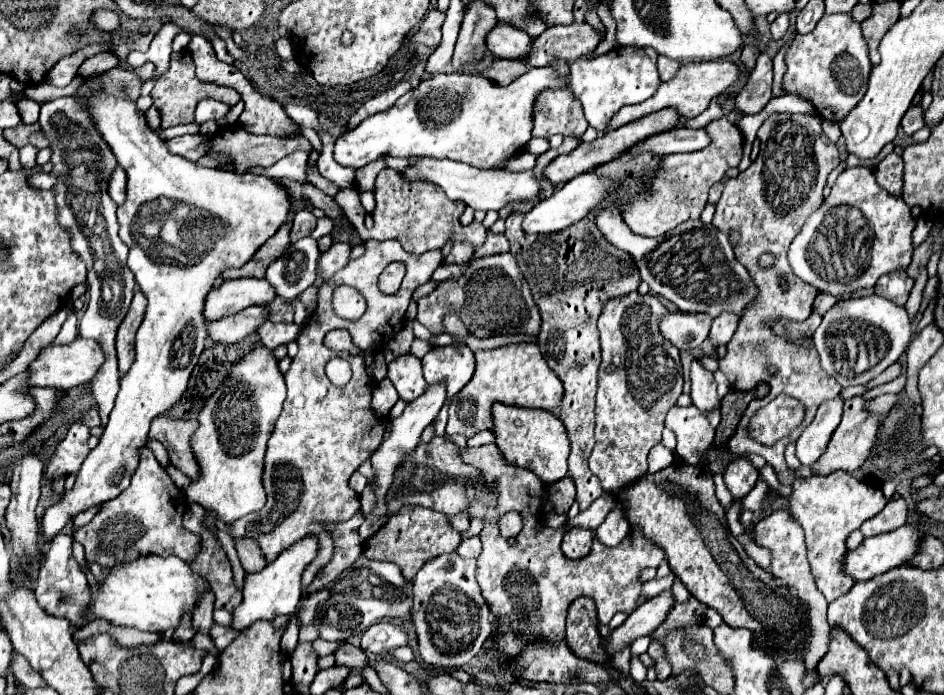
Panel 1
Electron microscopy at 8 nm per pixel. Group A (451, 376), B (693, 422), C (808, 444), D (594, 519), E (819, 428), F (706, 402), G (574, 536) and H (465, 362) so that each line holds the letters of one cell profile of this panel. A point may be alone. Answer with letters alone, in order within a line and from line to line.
A H
B
C E
D
F
G

